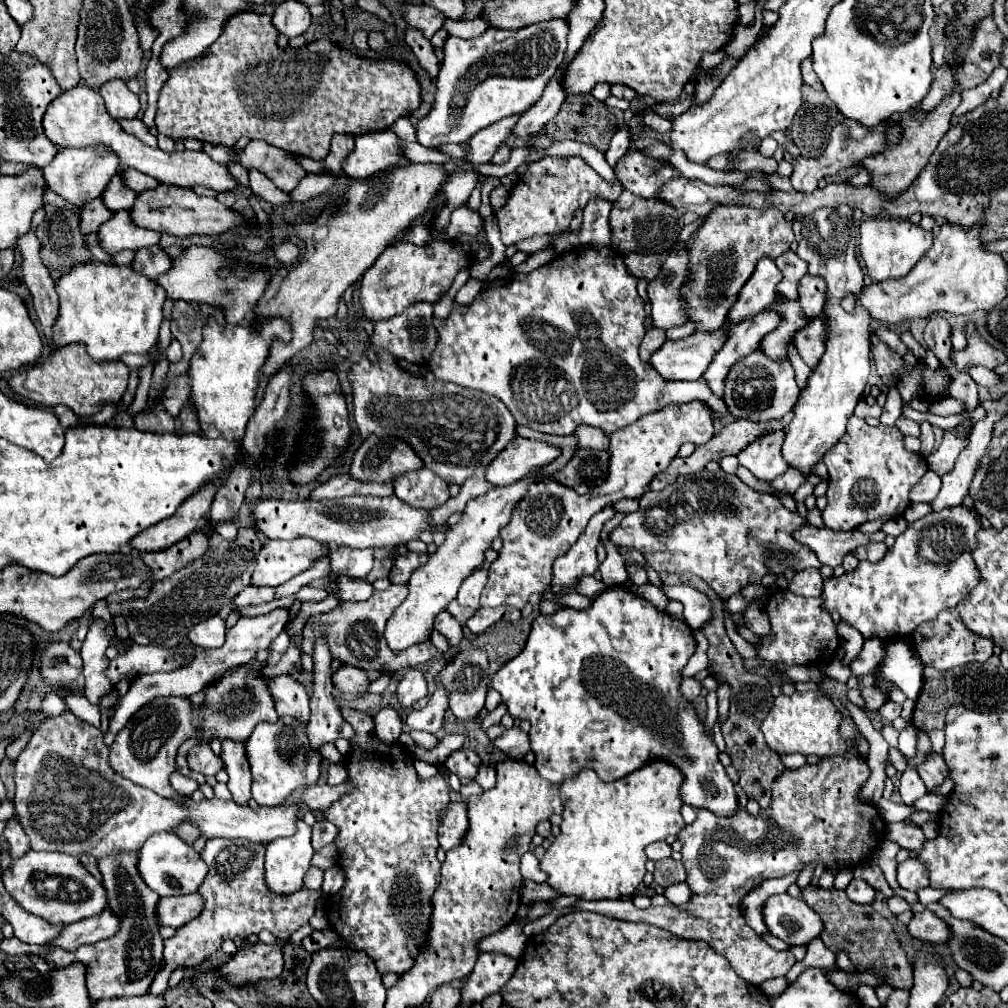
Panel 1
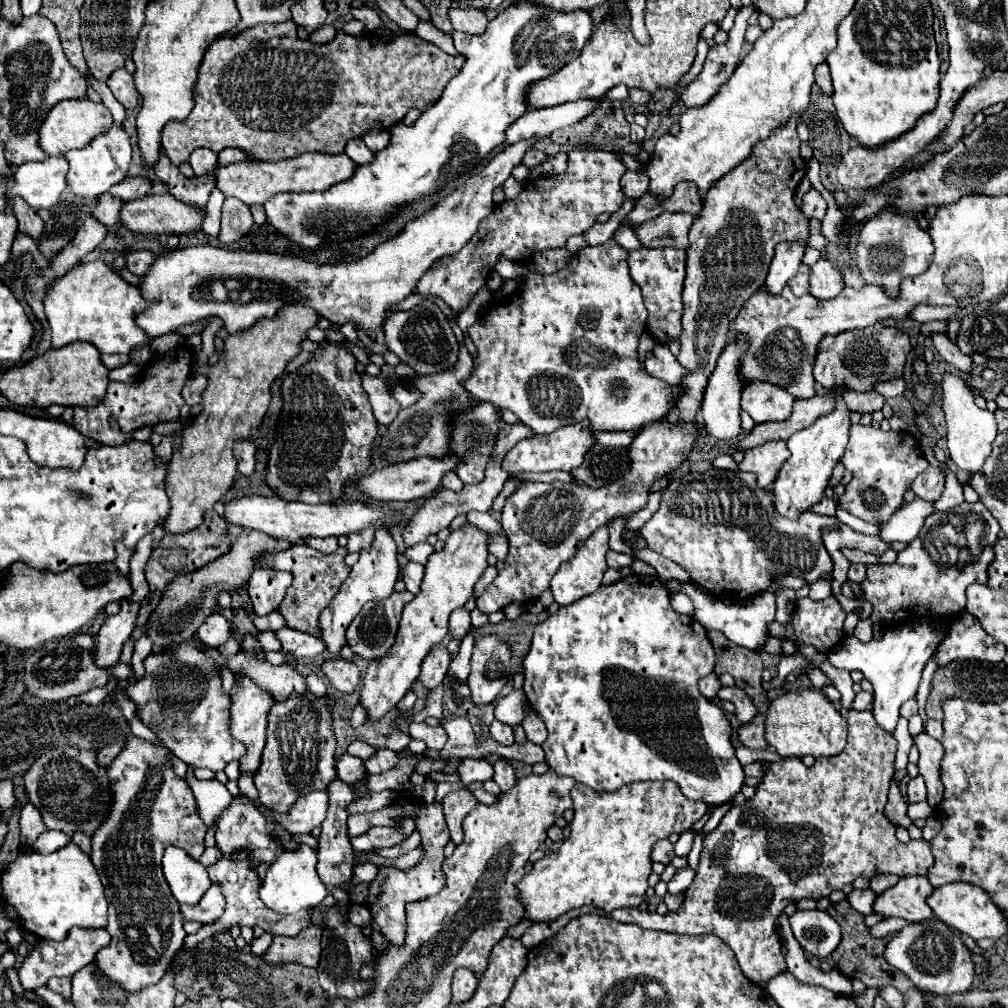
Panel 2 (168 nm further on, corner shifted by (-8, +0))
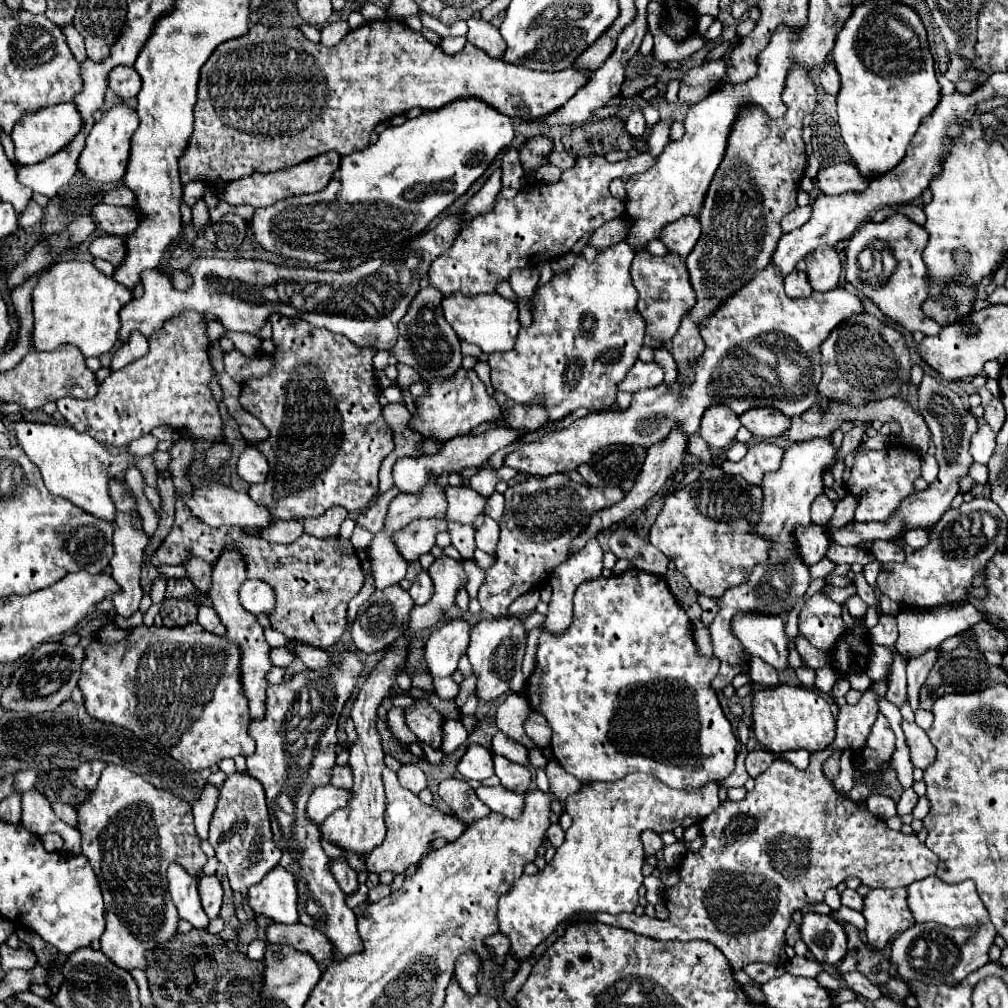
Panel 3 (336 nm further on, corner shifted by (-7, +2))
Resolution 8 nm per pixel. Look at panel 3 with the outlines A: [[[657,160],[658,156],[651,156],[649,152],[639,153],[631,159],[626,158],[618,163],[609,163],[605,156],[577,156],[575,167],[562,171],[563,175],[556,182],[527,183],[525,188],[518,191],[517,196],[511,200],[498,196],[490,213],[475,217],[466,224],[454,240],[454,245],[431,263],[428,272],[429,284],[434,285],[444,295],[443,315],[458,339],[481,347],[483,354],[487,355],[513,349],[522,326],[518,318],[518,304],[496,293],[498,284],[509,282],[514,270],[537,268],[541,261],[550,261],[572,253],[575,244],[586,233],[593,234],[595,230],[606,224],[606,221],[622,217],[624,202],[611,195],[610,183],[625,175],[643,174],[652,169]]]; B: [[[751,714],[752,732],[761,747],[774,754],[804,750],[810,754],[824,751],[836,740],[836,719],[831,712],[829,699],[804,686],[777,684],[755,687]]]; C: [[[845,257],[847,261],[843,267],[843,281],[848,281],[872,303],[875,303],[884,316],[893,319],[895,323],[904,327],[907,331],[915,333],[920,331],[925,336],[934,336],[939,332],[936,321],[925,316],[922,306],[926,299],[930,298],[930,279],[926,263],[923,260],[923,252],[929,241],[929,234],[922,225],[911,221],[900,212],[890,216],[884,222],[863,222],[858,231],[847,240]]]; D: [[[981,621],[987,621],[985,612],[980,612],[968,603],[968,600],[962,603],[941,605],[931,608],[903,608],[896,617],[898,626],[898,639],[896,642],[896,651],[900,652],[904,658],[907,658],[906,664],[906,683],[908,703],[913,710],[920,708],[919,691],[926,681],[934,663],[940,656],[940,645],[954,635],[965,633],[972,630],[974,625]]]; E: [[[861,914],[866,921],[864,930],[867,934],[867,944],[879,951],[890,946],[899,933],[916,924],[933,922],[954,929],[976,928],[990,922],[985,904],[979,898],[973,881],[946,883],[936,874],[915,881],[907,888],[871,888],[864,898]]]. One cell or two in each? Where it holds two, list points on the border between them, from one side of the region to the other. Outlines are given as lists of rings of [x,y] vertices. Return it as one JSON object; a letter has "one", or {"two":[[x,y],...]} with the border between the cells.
{"A":{"two":[[495,293],[464,295],[460,291],[456,291],[444,296]]},"B":"one","C":"one","D":{"two":[[939,647],[929,647],[908,659]]},"E":{"two":[[907,888],[906,903],[915,924]]}}

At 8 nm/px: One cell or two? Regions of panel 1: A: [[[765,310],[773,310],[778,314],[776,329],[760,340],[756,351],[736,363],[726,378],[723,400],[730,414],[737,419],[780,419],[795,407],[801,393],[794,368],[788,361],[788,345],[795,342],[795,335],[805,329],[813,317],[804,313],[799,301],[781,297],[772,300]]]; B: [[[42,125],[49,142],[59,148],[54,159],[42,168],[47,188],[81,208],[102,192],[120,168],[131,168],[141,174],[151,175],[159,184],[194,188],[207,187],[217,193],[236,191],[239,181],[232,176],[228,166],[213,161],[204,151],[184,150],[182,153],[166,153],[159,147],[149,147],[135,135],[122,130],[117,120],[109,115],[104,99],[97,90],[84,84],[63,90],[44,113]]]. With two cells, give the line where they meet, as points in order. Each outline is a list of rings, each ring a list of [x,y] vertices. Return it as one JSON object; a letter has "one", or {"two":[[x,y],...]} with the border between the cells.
{"A":{"two":[[757,349],[773,361],[787,361]]},"B":{"two":[[59,148],[107,145],[117,156],[120,167]]}}

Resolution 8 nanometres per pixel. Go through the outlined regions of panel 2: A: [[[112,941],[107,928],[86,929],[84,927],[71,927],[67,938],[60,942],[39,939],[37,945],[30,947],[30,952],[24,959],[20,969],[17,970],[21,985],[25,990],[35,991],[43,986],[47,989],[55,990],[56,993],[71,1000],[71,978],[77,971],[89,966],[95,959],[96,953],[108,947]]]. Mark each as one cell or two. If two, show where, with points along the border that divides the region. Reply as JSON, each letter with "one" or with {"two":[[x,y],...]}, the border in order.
{"A":{"two":[[70,978],[51,977],[47,981],[47,985]]}}

